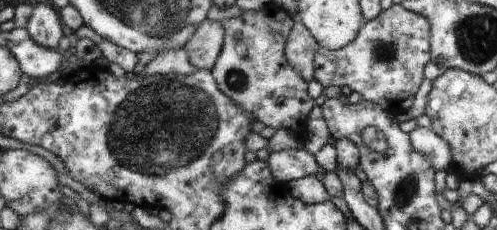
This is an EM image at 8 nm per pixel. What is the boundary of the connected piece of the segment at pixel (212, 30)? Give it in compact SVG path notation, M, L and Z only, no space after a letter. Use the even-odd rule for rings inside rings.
M203 20L193 38L182 48L196 69L212 69L225 46L226 29L221 21Z

